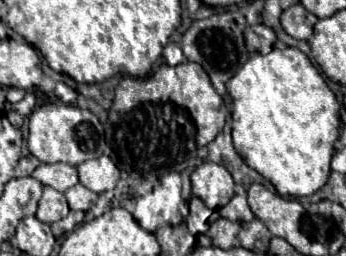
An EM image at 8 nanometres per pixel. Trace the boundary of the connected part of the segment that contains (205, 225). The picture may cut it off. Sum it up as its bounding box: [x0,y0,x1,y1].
[185,196,213,236]

